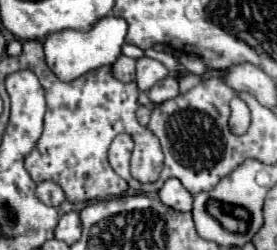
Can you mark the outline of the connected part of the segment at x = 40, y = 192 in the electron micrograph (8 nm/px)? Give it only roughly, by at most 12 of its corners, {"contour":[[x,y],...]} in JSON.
{"contour":[[40,182],[36,196],[50,206],[60,206],[66,196],[56,182]]}

